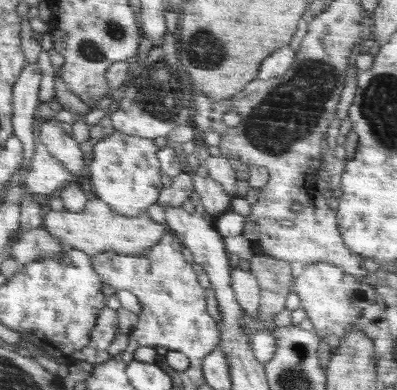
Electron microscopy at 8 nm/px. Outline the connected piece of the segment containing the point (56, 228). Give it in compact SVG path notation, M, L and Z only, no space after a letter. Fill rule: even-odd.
M98 197L91 199L87 208L81 212L51 211L44 220L43 227L51 235L55 235L63 243L67 243L70 248L83 250L92 257L109 250L127 255L145 254L145 250L157 247L157 244L172 232L172 228L169 228L168 224L153 222L148 212L137 217L127 217L117 213L109 203Z

